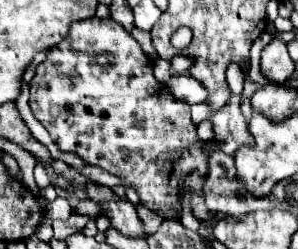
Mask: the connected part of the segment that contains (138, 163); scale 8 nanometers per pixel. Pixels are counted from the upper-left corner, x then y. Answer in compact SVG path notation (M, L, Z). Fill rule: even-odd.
M89 18L89 20L83 20L75 22L65 38L65 42L61 42L57 46L59 50L59 56L55 60L47 58L45 62L41 62L37 66L37 72L31 80L31 98L29 98L29 106L31 106L31 112L33 116L47 128L47 132L51 134L53 142L57 144L57 148L65 150L65 152L73 152L77 154L79 158L83 158L87 164L97 164L101 166L103 170L107 170L109 174L115 174L119 176L125 184L129 184L137 196L139 196L139 206L147 208L147 210L153 210L155 214L159 214L161 218L165 220L179 220L181 214L183 214L183 196L181 196L181 190L183 188L189 188L189 210L193 212L193 216L201 222L207 222L207 220L213 220L217 216L215 210L209 210L207 204L205 204L205 196L203 196L203 182L205 182L205 174L209 174L209 154L211 150L207 148L207 144L203 140L197 138L197 126L193 124L191 120L191 110L189 110L189 104L185 102L177 102L177 98L173 98L173 94L169 94L167 86L161 84L155 76L153 76L153 62L149 58L145 58L139 42L117 22L113 20L101 20L101 18Z

